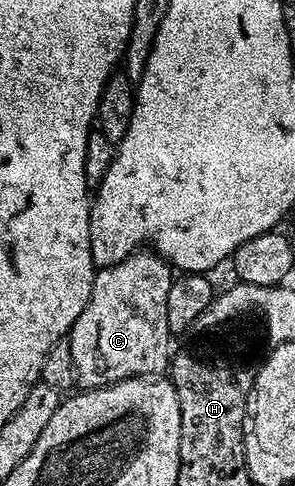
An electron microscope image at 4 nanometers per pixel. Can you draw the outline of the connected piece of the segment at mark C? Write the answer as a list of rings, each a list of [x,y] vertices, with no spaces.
[[[140,250],[95,273],[85,310],[69,333],[76,381],[84,389],[103,388],[118,380],[151,378],[168,371],[173,334],[165,318],[165,298],[173,269],[162,256]]]

